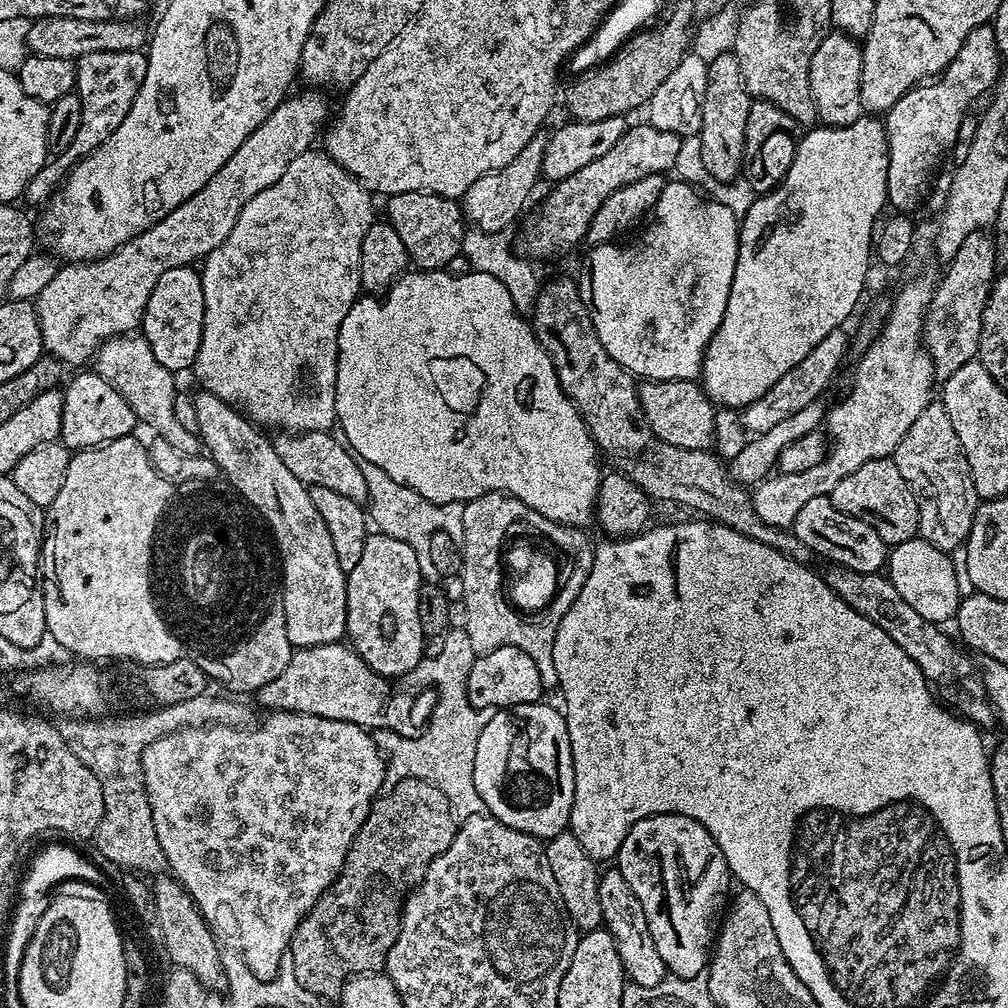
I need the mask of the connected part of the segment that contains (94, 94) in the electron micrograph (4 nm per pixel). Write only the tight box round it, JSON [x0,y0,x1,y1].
[23,50,148,206]

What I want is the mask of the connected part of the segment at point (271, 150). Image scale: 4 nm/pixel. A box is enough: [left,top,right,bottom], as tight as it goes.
[34,91,329,366]

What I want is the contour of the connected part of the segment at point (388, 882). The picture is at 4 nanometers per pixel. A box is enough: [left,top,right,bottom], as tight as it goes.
[290,779,458,998]

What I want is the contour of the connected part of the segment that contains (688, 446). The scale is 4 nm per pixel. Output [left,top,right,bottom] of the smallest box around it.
[639,380,717,450]

